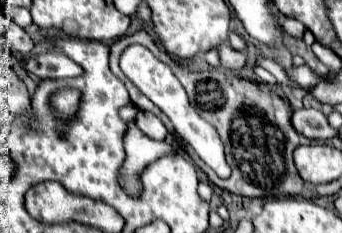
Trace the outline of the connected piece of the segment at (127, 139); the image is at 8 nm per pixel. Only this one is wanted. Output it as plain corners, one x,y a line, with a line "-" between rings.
135,120
127,122
127,132
123,136
123,144
125,144
125,150
127,150
127,160
125,160
125,166
123,166
123,182
121,184
131,196
137,196
139,194
139,182
137,182
139,172
147,164
157,160
159,156
173,152
173,148
167,142
157,142
157,140
145,136
137,128

